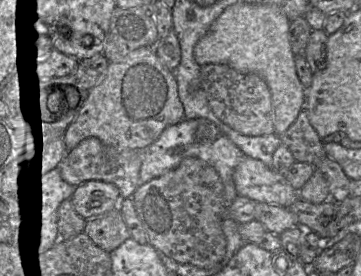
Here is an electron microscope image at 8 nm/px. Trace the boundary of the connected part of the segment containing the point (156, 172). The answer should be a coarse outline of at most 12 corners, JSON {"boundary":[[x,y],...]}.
{"boundary":[[183,119],[145,148],[139,184],[185,158],[211,165],[225,216],[242,151],[208,119]]}

